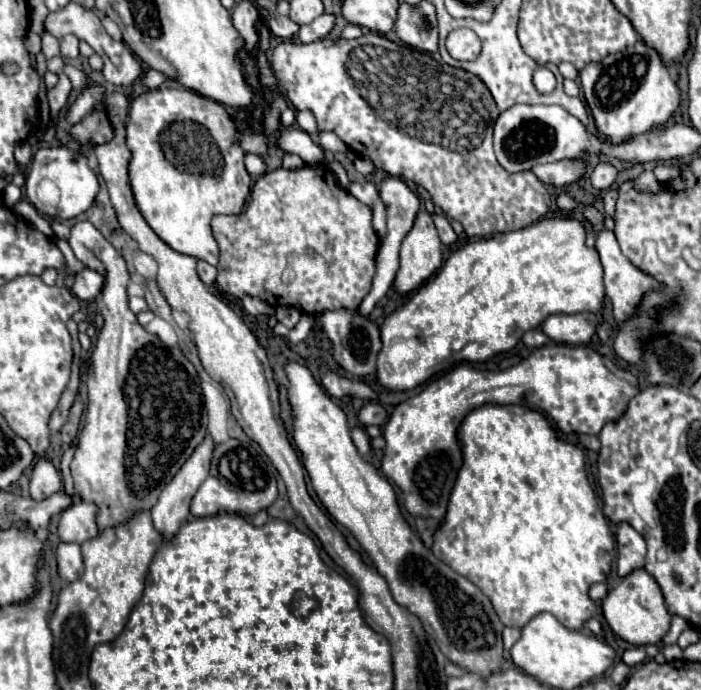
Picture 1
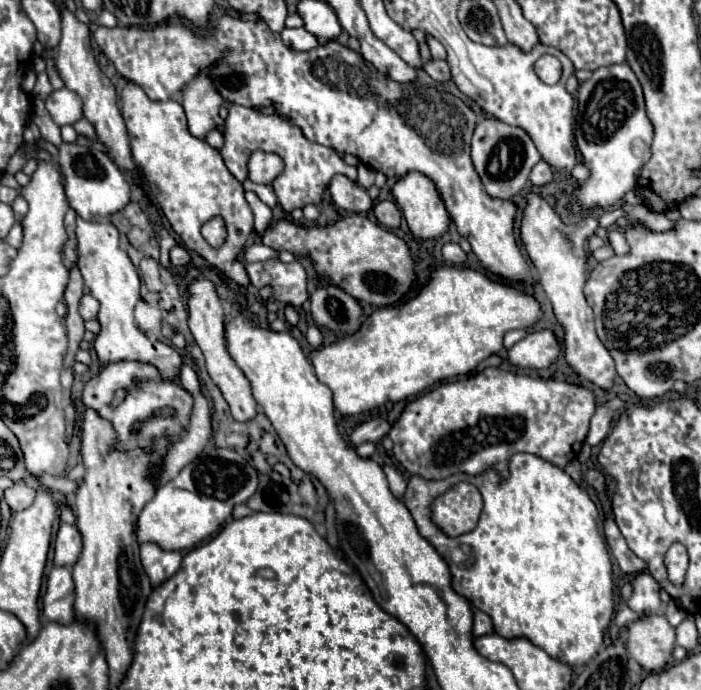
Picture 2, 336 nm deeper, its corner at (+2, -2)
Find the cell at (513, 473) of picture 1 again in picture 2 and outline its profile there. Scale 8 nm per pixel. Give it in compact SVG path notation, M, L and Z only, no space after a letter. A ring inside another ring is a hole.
M514 454L510 458L510 476L506 480L494 470L480 476L458 476L460 480L474 484L484 498L478 526L458 538L448 538L430 520L430 502L452 486L452 478L426 480L422 476L410 476L404 492L404 504L410 510L420 536L438 550L450 568L452 590L470 600L478 610L486 612L492 618L494 632L502 638L526 638L534 646L540 646L550 658L558 658L570 668L584 666L603 646L606 628L615 611L612 562L606 542L596 526L598 510L594 502L562 468L554 468L552 464L546 464L546 460L538 460L538 456L530 454ZM460 546L468 546L472 562L452 562L452 552Z

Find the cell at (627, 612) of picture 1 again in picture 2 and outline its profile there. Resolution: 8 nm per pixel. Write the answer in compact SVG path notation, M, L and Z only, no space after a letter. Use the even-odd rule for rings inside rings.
M644 616L628 626L628 654L648 672L660 672L668 666L676 644L676 632L666 616Z

